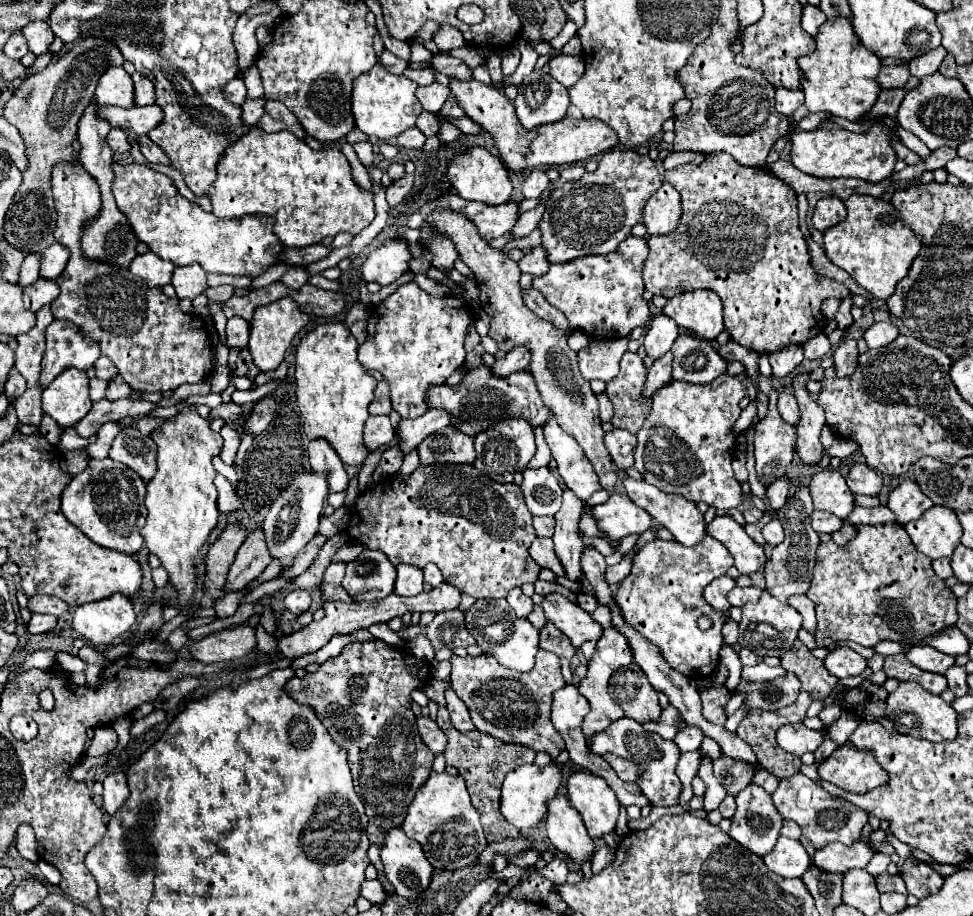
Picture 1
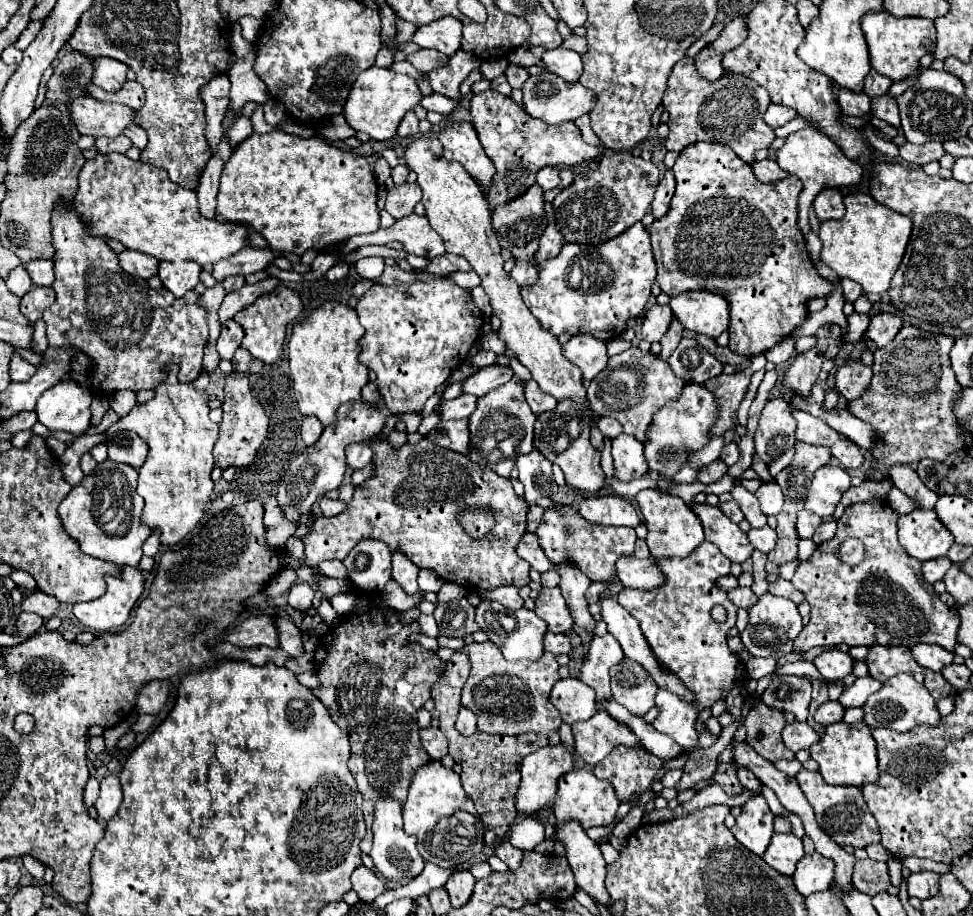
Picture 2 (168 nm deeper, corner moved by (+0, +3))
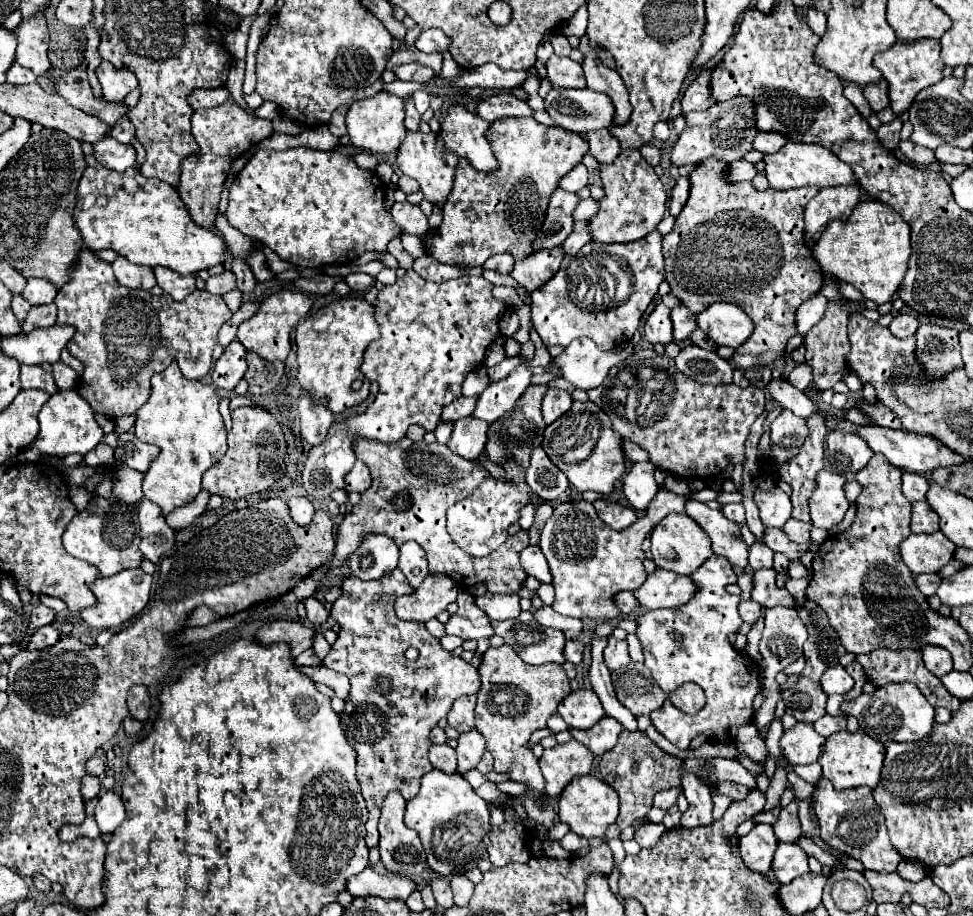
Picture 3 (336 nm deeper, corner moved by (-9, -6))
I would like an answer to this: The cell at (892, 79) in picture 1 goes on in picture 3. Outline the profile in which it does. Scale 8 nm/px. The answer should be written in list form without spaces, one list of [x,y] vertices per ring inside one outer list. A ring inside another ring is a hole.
[[[881,78],[877,84],[869,84],[863,86],[863,94],[871,106],[873,112],[883,110],[885,106],[889,106],[889,94],[887,94],[887,82]]]

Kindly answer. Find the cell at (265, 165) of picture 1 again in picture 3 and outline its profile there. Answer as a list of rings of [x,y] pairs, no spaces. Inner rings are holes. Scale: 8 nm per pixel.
[[[305,146],[283,152],[257,150],[233,180],[225,216],[233,228],[253,240],[263,242],[289,264],[305,268],[349,264],[363,252],[385,252],[387,244],[403,234],[401,226],[393,222],[393,216],[383,210],[385,192],[387,186],[375,172],[359,168],[351,156],[345,156],[339,150],[323,152]]]

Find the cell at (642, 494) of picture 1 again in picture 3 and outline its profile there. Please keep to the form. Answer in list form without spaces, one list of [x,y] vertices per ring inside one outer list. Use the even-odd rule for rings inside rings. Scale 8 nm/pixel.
[[[669,514],[669,516],[665,516],[653,528],[651,544],[653,544],[651,546],[653,562],[659,568],[671,570],[671,572],[677,572],[677,574],[693,574],[713,554],[711,546],[709,546],[709,536],[687,514]]]

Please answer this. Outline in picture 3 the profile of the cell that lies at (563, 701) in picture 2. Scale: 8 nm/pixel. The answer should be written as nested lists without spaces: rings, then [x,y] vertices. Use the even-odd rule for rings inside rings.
[[[575,690],[571,692],[561,704],[559,704],[559,714],[571,728],[591,728],[595,722],[599,722],[605,712],[603,706],[593,690]]]

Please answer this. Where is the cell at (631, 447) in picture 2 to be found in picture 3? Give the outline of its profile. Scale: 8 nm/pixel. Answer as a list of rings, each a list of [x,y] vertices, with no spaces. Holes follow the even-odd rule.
[[[651,462],[645,464],[633,464],[623,480],[623,492],[629,500],[631,508],[637,512],[645,512],[649,502],[655,498],[659,486],[653,478],[655,466]]]

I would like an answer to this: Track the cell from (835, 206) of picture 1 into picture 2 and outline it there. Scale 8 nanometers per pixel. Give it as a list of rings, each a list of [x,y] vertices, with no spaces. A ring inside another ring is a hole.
[[[834,187],[820,191],[816,195],[816,199],[814,199],[814,211],[816,211],[820,221],[844,217],[846,207],[842,203],[842,193],[838,189],[834,189]]]

